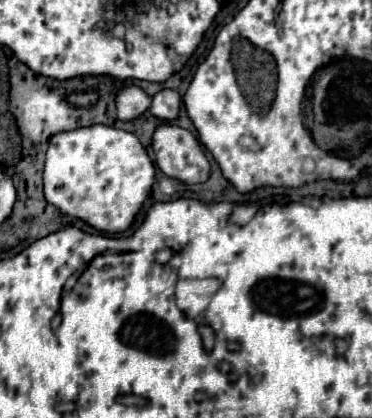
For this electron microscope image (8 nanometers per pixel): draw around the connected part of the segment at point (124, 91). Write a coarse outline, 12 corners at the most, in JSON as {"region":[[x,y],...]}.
{"region":[[139,86],[117,92],[121,120],[133,120],[151,106]]}

